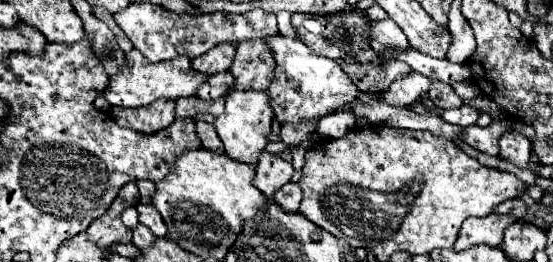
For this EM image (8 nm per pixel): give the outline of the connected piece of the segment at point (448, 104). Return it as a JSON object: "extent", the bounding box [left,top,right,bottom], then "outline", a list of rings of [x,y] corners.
{"extent":[428,80,462,108],"outline":[[[438,80],[432,82],[432,86],[428,90],[428,98],[438,108],[460,108],[462,106],[462,98],[454,92],[454,88],[450,84],[444,84]]]}

